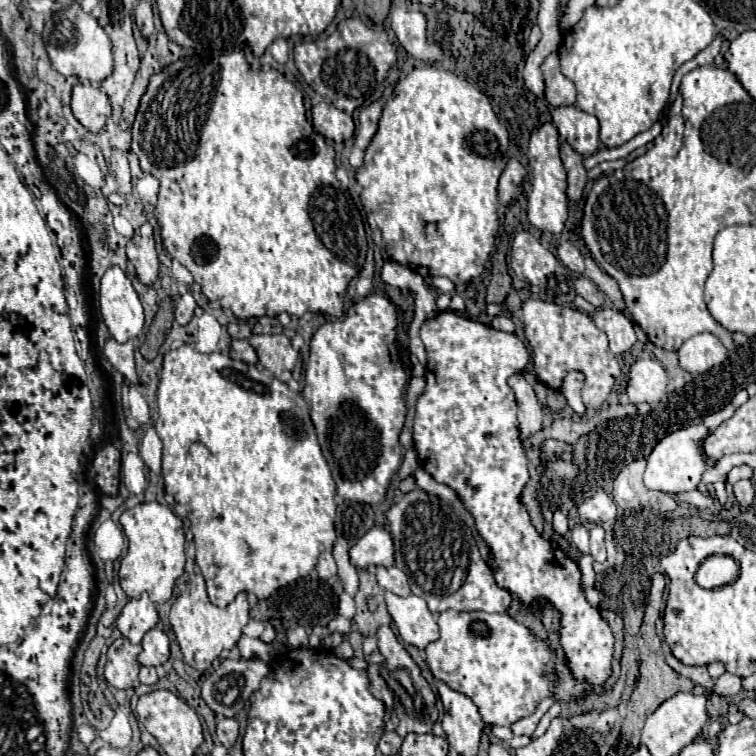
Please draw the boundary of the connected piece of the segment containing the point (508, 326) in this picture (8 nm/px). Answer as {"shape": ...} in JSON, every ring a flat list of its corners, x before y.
{"shape":[[496,316,490,326,496,330,502,330,502,332,514,332,514,328,516,328,510,316]]}

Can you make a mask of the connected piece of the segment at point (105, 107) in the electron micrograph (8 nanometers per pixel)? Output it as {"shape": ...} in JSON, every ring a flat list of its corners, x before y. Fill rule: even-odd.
{"shape":[[76,84,72,90,72,112,86,130,98,134,112,110,108,96,100,88,92,84]]}

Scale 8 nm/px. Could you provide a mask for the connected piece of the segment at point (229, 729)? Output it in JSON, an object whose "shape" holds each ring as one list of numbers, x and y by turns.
{"shape":[[218,716,216,726,218,726,218,728,216,728,216,736,218,736,220,744,230,750,230,748,236,744,236,740,238,740,240,724,238,724,234,718,222,718,222,716]]}

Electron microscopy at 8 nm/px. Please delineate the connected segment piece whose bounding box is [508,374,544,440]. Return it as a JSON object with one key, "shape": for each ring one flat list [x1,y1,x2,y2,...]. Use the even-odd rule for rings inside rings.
{"shape":[[514,374,508,378,510,388,516,394,516,402,518,402,518,422,520,422,520,438,526,440,530,438,534,432,538,432,542,428,542,406,538,406,536,394,532,384,524,378,524,374]]}

